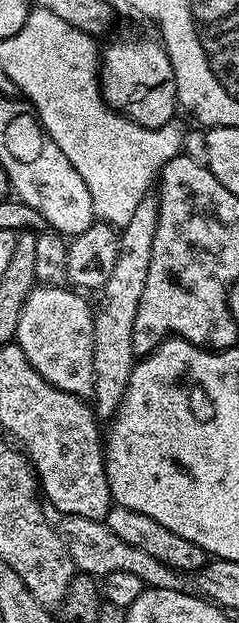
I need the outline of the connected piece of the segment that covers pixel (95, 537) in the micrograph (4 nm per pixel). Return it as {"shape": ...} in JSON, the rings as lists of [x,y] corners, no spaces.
{"shape":[[[49,508],[47,515],[49,521],[55,525],[56,530],[63,537],[64,546],[67,547],[68,554],[74,559],[76,568],[81,574],[102,579],[114,571],[131,571],[134,575],[138,575],[138,579],[142,579],[142,583],[149,589],[181,588],[182,577],[177,570],[154,559],[154,555],[146,555],[146,551],[142,551],[138,547],[130,547],[128,543],[122,543],[122,539],[118,539],[118,535],[114,535],[104,521],[60,513],[54,508]]]}

